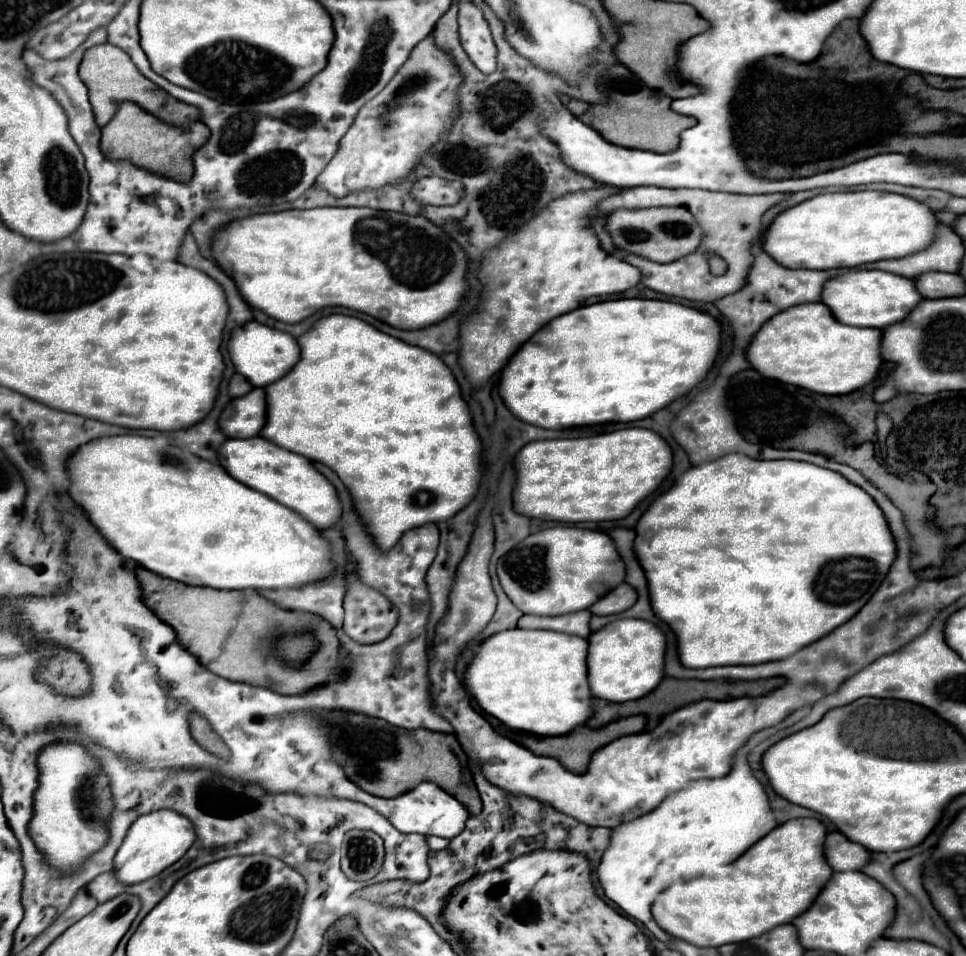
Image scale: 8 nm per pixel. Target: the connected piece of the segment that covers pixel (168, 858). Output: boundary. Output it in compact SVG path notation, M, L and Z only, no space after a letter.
M158 810L138 816L114 856L114 876L122 884L138 884L152 876L158 876L162 870L180 860L192 846L192 842L194 830L188 818L182 818L182 814L174 814L172 810Z

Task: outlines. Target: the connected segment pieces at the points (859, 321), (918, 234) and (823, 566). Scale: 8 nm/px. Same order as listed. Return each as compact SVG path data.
M848 270L824 282L822 286L822 302L830 308L832 316L850 326L866 326L880 328L900 322L910 314L910 310L922 300L922 296L914 290L914 282L910 278L882 272L882 270Z
M826 192L780 212L764 234L762 250L790 268L856 268L860 264L904 258L934 240L934 212L900 194L890 192Z
M726 454L716 460L688 468L684 474L675 478L666 492L660 493L636 524L634 552L648 580L650 604L654 614L676 634L680 664L686 668L710 668L782 660L812 644L814 640L826 636L842 622L848 622L870 600L870 596L886 576L886 570L890 570L890 562L894 562L894 538L876 502L864 490L858 490L858 486L846 482L840 474L796 460L752 460L744 454Z

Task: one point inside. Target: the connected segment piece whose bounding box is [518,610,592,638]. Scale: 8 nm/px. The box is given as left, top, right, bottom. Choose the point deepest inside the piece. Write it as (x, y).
(576, 623)

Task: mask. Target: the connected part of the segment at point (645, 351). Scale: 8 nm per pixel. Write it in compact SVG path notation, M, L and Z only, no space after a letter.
M620 298L576 308L542 326L500 372L498 394L512 414L540 428L632 422L650 416L692 390L720 350L720 324L704 312L668 300Z

